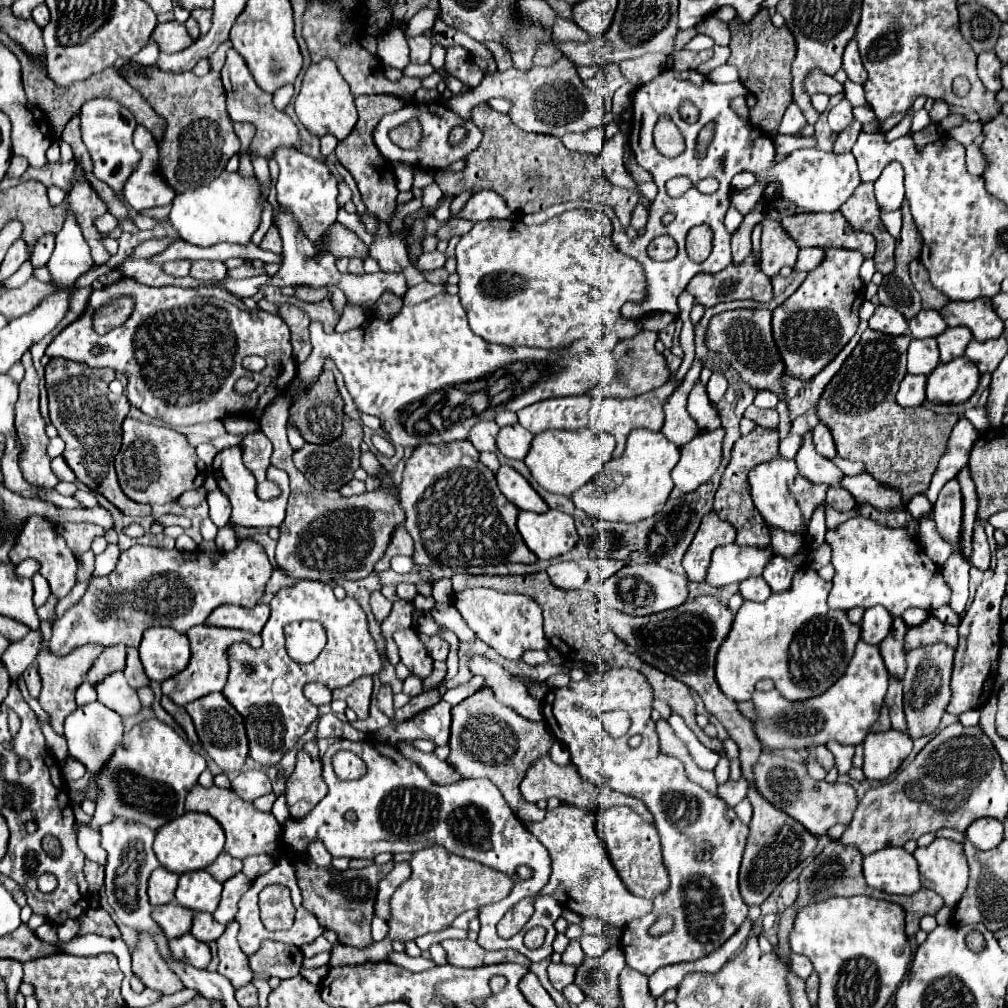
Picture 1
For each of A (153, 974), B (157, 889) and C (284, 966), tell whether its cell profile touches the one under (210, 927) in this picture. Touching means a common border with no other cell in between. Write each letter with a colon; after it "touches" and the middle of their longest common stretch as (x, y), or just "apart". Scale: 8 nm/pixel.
A: apart
B: apart
C: apart

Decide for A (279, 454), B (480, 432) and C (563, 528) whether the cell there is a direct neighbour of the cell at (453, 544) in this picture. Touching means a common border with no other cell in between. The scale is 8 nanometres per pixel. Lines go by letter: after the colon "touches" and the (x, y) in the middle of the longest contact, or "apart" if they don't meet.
A: touches (402, 507)
B: touches (473, 445)
C: touches (523, 539)

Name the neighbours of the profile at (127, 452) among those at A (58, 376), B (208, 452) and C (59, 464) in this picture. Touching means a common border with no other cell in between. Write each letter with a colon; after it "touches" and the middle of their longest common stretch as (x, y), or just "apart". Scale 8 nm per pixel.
A: touches (116, 472)
B: touches (199, 458)
C: apart

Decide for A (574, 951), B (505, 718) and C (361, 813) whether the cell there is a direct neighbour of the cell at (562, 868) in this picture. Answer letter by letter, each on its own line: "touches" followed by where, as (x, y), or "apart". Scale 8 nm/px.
A: apart
B: touches (538, 820)
C: touches (550, 865)

